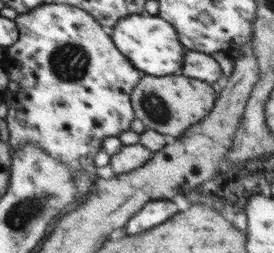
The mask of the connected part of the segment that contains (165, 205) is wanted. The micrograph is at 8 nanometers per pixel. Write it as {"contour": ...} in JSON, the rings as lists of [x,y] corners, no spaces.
{"contour":[[[150,200],[132,217],[132,221],[128,221],[126,231],[130,235],[148,231],[148,229],[164,223],[166,219],[170,219],[176,213],[178,213],[178,205],[172,200]]]}

